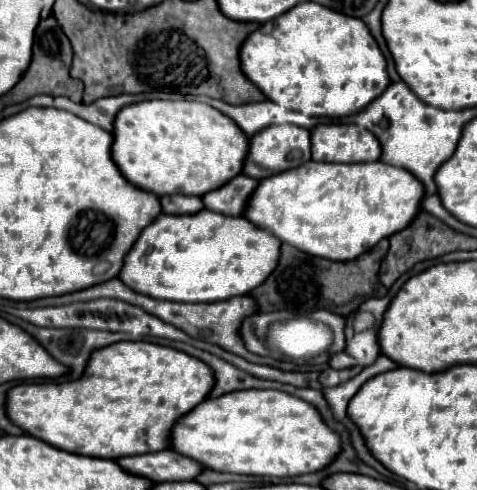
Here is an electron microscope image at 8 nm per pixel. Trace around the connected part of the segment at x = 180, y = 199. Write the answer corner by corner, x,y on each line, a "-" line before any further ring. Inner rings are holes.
165,195
159,201
163,213
171,213
171,215
187,215
203,209
201,197
191,197
191,195

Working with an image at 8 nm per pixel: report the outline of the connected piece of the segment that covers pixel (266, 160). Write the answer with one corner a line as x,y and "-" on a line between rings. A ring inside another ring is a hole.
271,125
255,133
249,141
249,151
243,163
243,173
253,179
265,179
285,169
293,169
311,159
311,141
309,129
297,125

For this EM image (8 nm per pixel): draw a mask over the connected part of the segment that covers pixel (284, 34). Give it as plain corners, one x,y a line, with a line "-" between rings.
299,3
247,35
239,49
241,71
273,103
309,117
347,117
387,87
387,61
367,25
319,3

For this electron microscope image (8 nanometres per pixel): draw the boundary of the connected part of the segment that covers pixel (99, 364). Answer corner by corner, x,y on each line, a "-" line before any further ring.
119,341
111,347
93,351
83,375
75,381
65,383
23,383
15,385
7,393
5,411
11,423
21,427
31,437
43,439
45,443
79,455
119,459
123,455
139,455
167,449
167,435
171,423
187,413
195,403
201,403
213,387
211,369
173,347
163,347
147,341

